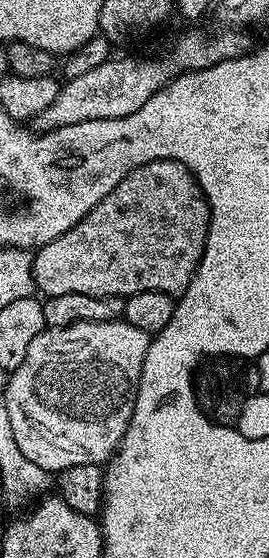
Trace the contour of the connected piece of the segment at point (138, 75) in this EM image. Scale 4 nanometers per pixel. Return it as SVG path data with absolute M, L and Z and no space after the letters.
M221 29L218 35L208 35L205 31L185 31L162 59L109 59L90 71L81 71L74 79L64 80L59 97L55 97L55 101L51 101L51 105L37 115L36 130L54 131L67 125L79 125L79 121L127 117L175 77L246 54L251 44L245 35L248 34L241 29Z

